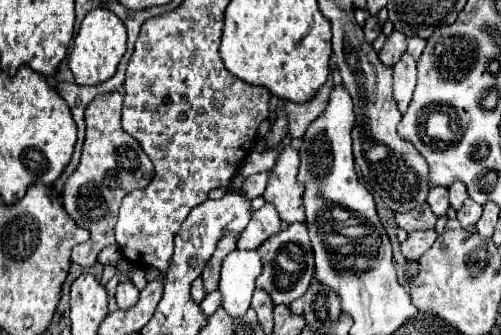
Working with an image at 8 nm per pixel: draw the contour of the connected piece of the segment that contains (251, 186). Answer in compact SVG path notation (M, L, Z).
M260 172L260 174L252 174L246 178L244 186L240 188L242 192L248 194L248 198L256 198L264 192L266 184L268 184L268 178L270 178L270 172Z

